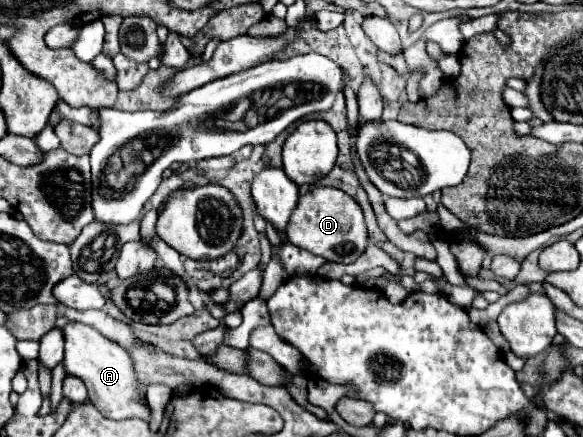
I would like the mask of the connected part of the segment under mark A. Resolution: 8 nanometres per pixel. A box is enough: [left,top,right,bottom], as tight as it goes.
[64,323,152,421]

